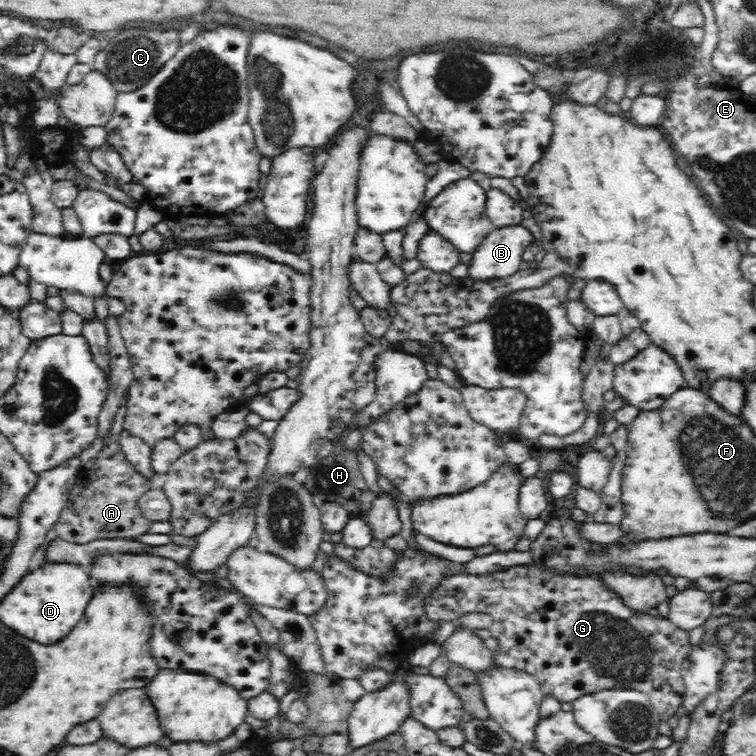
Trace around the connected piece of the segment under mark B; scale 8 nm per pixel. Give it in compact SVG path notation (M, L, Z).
M520 222L496 227L473 252L467 266L469 277L474 280L492 280L492 278L504 278L514 274L521 269L525 250L533 248L534 242L532 232Z

